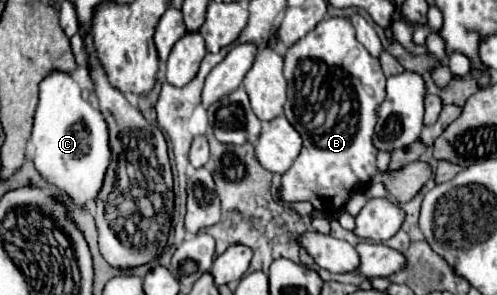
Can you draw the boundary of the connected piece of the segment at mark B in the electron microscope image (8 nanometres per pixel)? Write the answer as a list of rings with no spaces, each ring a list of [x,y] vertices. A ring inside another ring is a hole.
[[[330,17],[288,47],[284,77],[288,81],[284,117],[300,133],[302,153],[282,175],[278,199],[288,205],[308,201],[322,213],[342,209],[356,191],[364,191],[366,183],[370,185],[378,175],[378,147],[372,137],[378,105],[386,99],[386,77],[380,61],[356,41],[350,21]]]

